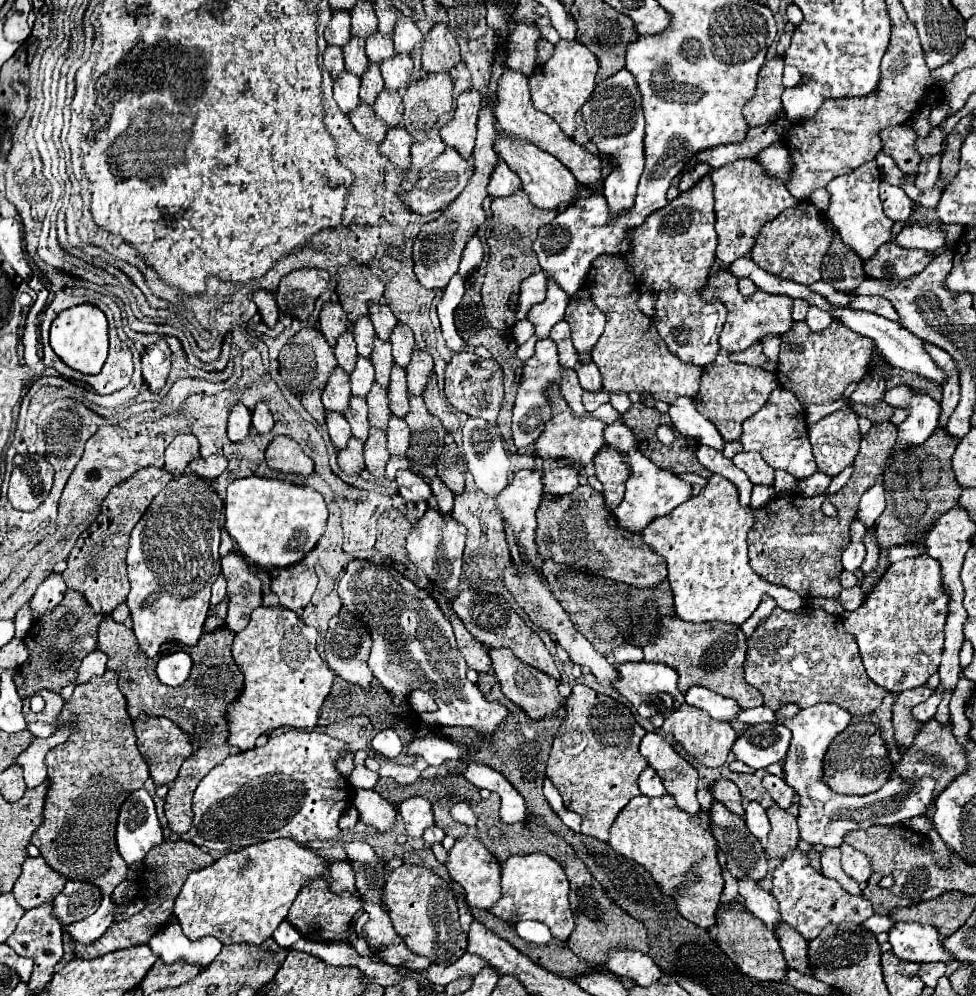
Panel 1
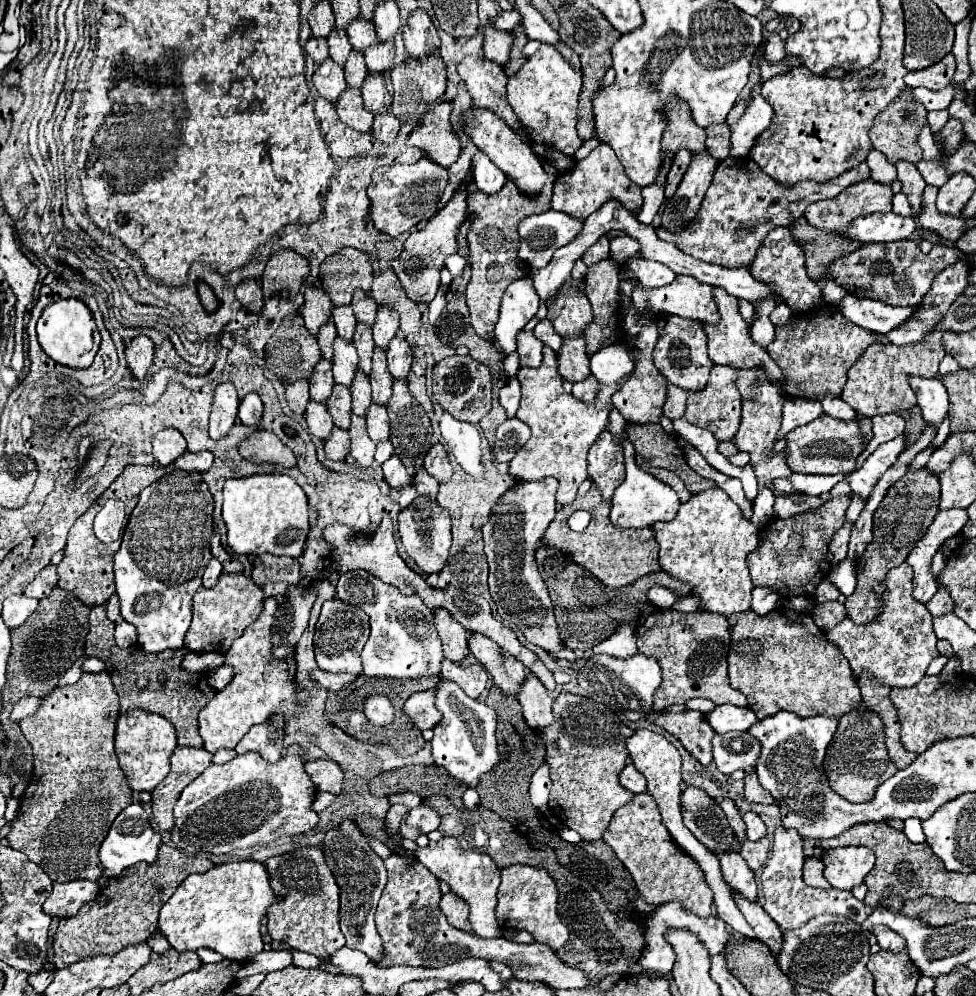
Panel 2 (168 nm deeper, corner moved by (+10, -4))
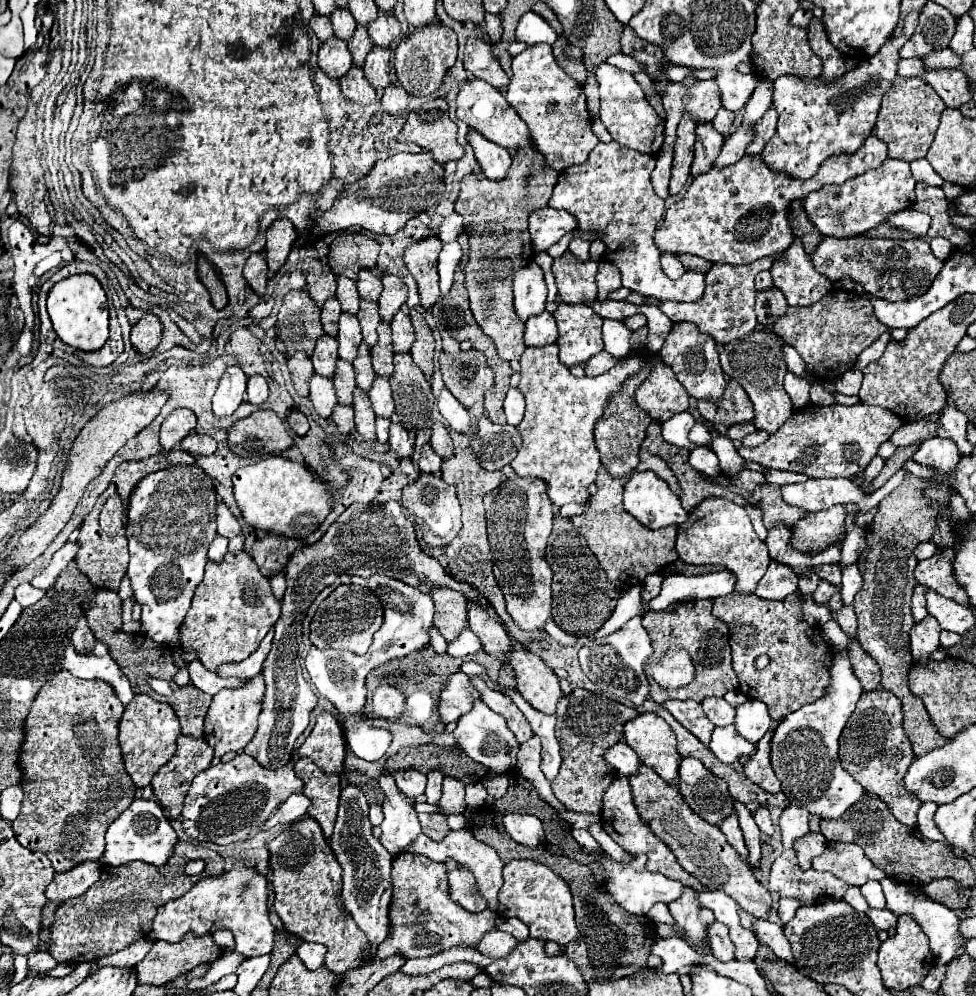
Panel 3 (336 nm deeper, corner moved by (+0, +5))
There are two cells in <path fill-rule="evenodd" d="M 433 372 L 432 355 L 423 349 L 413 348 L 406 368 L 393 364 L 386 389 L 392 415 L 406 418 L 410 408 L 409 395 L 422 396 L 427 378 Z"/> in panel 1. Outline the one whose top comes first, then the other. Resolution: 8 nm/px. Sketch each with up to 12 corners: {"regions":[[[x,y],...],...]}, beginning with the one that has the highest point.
{"regions":[[[413,348],[405,368],[408,393],[422,396],[432,355]],[[393,364],[386,389],[392,415],[406,418],[409,395],[404,367]]]}

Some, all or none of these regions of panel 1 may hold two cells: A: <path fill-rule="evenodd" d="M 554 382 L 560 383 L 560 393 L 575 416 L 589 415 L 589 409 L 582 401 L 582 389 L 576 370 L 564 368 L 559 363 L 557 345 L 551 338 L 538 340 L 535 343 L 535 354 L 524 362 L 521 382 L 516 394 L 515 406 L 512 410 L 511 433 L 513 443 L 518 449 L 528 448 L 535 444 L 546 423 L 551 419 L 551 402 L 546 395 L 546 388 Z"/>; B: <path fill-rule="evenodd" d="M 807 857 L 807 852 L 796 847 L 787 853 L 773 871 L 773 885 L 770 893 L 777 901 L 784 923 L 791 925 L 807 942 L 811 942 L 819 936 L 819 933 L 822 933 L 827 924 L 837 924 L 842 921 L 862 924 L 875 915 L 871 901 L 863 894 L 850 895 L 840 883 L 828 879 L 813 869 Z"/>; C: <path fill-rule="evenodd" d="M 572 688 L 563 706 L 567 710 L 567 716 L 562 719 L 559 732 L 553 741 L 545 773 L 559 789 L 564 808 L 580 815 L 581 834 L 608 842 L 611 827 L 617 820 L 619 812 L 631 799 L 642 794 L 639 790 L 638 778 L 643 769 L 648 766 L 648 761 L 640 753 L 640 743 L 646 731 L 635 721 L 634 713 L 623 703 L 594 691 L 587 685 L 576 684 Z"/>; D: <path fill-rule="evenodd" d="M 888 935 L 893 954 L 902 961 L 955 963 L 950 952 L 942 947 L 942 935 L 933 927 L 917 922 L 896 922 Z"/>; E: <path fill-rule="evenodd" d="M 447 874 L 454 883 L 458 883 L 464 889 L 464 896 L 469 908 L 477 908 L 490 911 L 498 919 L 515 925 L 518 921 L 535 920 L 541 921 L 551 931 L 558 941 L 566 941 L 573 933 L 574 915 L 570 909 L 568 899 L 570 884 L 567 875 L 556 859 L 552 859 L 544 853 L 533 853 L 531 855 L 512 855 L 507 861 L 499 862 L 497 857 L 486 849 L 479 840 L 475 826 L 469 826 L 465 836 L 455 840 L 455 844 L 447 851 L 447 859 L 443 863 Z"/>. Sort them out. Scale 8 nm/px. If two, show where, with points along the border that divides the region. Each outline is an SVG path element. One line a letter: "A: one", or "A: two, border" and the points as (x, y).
A: one
B: one
C: one
D: one
E: two, border (500, 862), (499, 883), (501, 894), (490, 910)

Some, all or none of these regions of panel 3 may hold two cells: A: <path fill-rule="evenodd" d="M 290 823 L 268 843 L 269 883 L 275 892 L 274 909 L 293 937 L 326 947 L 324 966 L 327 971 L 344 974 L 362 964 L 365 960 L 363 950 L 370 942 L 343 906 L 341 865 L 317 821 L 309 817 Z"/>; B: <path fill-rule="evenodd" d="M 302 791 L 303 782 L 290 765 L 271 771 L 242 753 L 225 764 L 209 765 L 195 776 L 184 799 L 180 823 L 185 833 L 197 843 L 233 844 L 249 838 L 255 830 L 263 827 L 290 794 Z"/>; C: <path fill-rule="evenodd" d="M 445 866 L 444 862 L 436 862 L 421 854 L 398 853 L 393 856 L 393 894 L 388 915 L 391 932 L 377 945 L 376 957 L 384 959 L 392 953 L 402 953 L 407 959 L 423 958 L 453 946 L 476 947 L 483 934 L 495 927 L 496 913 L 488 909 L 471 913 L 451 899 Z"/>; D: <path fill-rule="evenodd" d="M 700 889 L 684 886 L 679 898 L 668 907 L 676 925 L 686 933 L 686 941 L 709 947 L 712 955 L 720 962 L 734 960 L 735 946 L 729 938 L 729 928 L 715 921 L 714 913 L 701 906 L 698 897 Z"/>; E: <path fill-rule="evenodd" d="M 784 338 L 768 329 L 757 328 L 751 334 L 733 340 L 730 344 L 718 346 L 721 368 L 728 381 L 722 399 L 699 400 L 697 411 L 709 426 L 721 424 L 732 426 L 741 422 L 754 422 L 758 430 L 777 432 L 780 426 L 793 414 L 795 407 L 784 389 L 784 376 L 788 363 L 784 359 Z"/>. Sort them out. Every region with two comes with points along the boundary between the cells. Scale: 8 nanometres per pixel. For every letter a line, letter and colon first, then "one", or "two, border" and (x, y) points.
A: one
B: one
C: one
D: two, border (714, 921), (706, 927), (708, 946)
E: two, border (727, 380), (729, 378), (733, 379), (746, 393), (753, 406), (754, 416), (752, 421)

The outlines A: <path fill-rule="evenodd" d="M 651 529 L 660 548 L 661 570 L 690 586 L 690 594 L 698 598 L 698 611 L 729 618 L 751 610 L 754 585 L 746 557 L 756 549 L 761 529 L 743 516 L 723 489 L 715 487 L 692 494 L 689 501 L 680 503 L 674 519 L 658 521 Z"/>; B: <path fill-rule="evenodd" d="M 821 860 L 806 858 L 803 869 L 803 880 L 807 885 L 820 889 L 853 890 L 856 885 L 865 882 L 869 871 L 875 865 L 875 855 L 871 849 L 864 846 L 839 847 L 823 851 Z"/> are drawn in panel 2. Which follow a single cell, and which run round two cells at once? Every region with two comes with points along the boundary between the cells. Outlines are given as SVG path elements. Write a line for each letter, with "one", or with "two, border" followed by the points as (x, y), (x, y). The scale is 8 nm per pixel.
A: one
B: two, border (821, 859), (824, 865), (822, 870), (824, 878), (833, 887)

